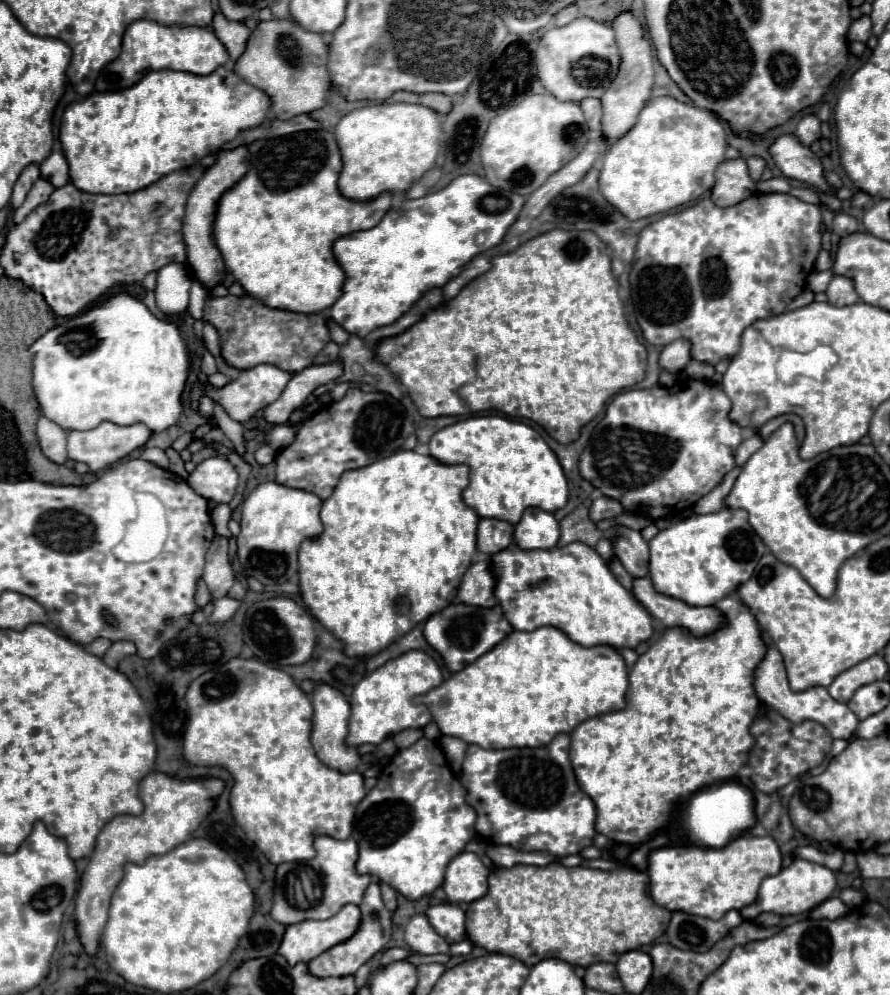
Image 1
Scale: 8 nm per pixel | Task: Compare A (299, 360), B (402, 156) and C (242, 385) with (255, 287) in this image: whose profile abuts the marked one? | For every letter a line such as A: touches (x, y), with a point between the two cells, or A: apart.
A: touches (282, 308)
B: touches (340, 172)
C: apart

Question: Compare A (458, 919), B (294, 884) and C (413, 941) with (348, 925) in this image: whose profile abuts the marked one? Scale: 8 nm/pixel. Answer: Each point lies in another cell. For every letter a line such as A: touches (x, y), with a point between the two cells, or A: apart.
A: apart
B: touches (323, 919)
C: apart

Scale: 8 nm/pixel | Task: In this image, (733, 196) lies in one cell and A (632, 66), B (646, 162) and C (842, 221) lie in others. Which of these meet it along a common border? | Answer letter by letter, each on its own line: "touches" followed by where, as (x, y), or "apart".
A: apart
B: touches (714, 173)
C: apart

